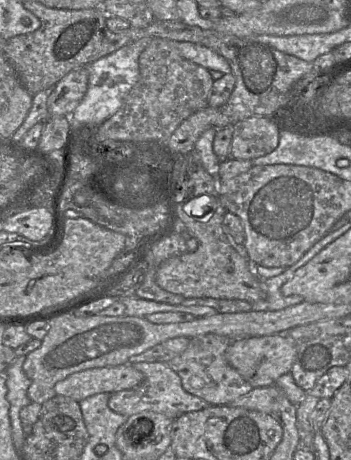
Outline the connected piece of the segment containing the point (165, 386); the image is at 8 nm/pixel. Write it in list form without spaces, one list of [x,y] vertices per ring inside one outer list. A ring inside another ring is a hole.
[[[134,362],[131,365],[144,374],[144,380],[136,387],[114,392],[110,395],[109,408],[126,417],[143,411],[161,413],[171,419],[176,419],[182,414],[199,411],[210,404],[184,390],[181,379],[167,363],[163,362]]]

